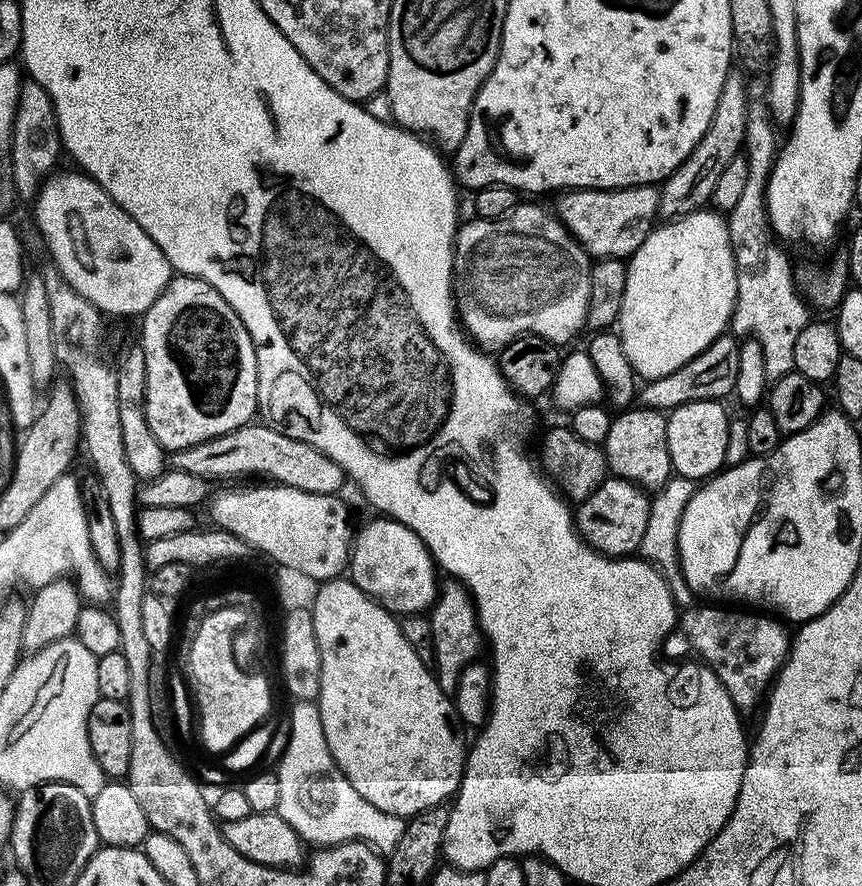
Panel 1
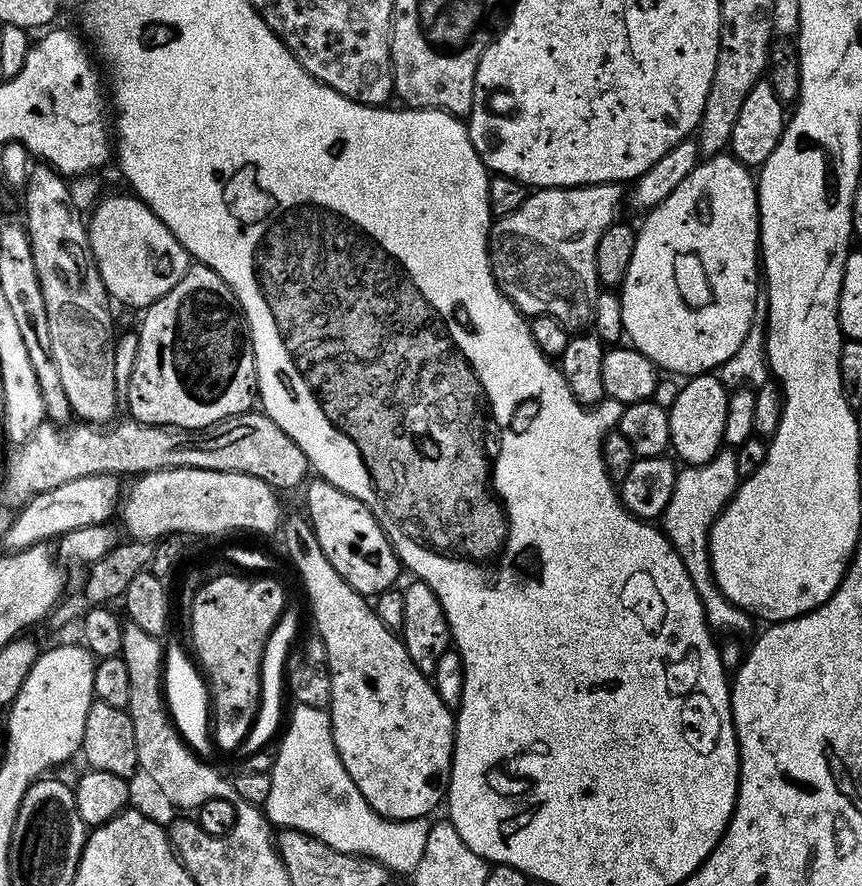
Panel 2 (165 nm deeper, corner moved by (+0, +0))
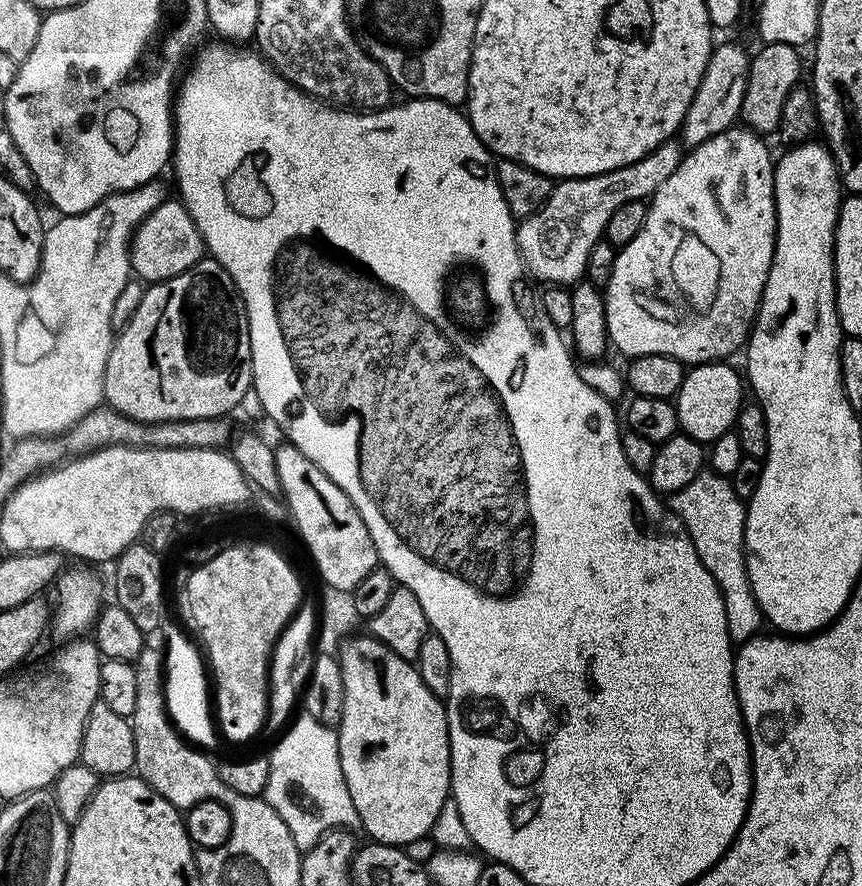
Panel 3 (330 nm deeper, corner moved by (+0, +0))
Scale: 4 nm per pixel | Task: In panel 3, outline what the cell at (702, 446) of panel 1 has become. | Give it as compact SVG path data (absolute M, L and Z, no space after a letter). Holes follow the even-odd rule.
M705 362L689 367L684 373L680 391L674 397L679 431L698 443L711 446L722 434L733 431L742 405L745 403L746 384L728 362Z

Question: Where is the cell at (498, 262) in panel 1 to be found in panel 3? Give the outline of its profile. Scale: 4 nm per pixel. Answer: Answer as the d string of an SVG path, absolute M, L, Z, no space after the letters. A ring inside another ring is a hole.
M679 139L668 140L658 146L646 158L634 162L630 166L622 166L618 170L610 170L597 176L579 176L577 180L561 179L553 187L550 198L530 218L519 221L516 225L516 249L520 252L520 260L525 266L527 275L533 281L541 280L544 286L572 286L587 273L590 250L604 236L604 228L610 222L610 214L631 200L647 201L678 170L684 161L686 148Z

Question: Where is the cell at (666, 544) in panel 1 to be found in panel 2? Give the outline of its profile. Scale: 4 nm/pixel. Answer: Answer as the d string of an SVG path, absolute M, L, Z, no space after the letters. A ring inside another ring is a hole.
M728 446L721 447L710 462L684 466L677 471L674 494L670 494L670 502L666 502L662 517L664 537L675 546L678 558L682 558L682 566L686 566L686 574L690 574L690 582L694 582L694 590L702 602L709 628L713 633L720 635L721 632L724 638L735 637L735 632L748 632L754 623L753 617L737 604L730 603L726 594L722 594L718 582L714 582L708 549L710 530L720 512L731 502L741 479L735 451Z

